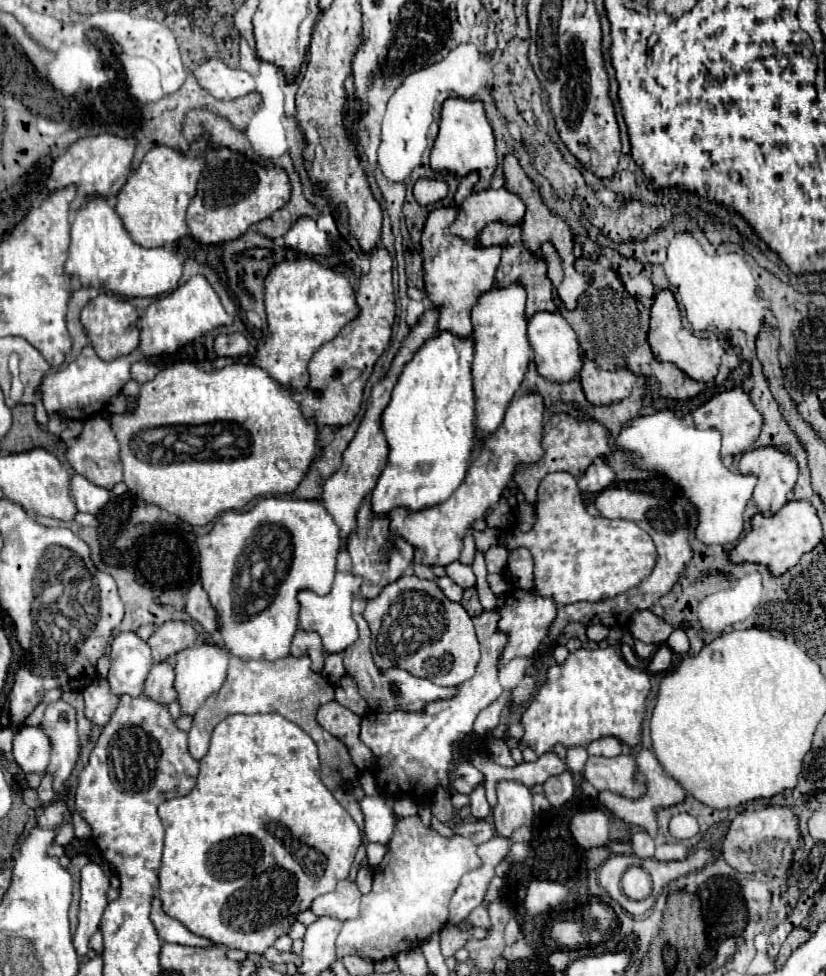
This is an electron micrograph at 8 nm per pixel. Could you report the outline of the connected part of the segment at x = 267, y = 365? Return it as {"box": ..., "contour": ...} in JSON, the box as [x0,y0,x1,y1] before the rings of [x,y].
{"box":[252,217,358,393],"contour":[[[310,217],[298,219],[292,229],[284,236],[284,245],[288,249],[296,249],[299,254],[296,259],[282,261],[272,267],[270,275],[266,277],[266,315],[268,315],[268,339],[264,345],[264,351],[258,351],[252,359],[252,365],[264,367],[272,379],[276,379],[282,387],[288,387],[292,393],[302,393],[308,387],[308,361],[318,351],[318,347],[326,341],[332,341],[340,329],[350,323],[358,315],[358,305],[354,297],[354,285],[344,273],[336,273],[332,267],[326,267],[324,263],[314,259],[314,253],[320,253],[324,257],[334,255],[334,249],[330,247],[326,233],[318,231],[316,223]]]}

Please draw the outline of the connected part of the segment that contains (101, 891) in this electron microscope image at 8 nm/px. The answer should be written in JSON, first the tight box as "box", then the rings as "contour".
{"box":[74,863,110,957],"contour":[[[88,863],[80,871],[80,913],[78,913],[78,929],[74,935],[74,947],[80,957],[88,953],[88,939],[100,927],[102,913],[108,905],[106,891],[110,889],[108,877],[96,863]]]}

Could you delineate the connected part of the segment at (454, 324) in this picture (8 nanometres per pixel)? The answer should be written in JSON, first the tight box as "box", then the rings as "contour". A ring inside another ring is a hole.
{"box":[420,207,502,339],"contour":[[[456,207],[432,209],[426,217],[420,245],[424,259],[426,297],[440,311],[438,333],[452,331],[454,335],[460,335],[464,339],[472,335],[470,309],[476,305],[480,291],[488,291],[488,287],[494,287],[494,273],[500,263],[502,247],[478,247],[452,235],[448,227],[456,219],[456,213],[458,213]]]}

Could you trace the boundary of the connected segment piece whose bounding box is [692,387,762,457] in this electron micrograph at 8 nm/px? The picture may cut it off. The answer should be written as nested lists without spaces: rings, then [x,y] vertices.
[[[736,387],[732,391],[724,391],[716,397],[712,397],[708,403],[698,407],[694,413],[694,423],[696,427],[712,427],[722,433],[722,455],[740,455],[744,453],[760,435],[762,429],[762,415],[756,411],[756,407],[750,401],[750,395],[742,389]]]

